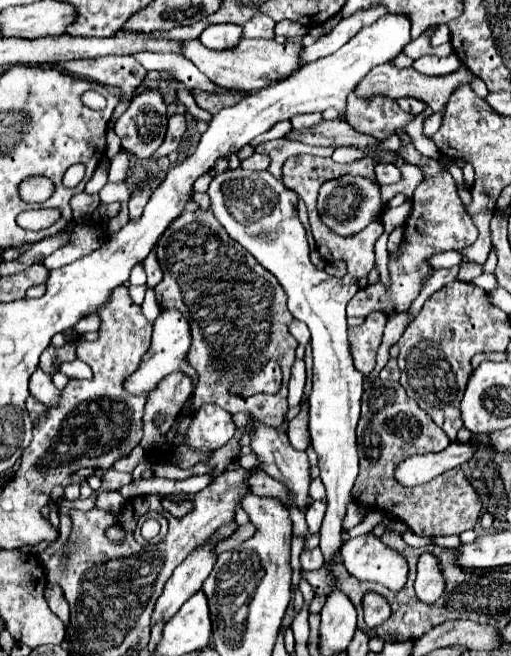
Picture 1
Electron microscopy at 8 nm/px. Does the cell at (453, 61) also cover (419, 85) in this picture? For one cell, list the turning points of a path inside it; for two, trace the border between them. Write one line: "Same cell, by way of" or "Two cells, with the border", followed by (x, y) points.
Two cells, with the border (412, 67), (415, 68), (417, 72), (420, 72), (422, 75), (435, 77), (452, 74), (453, 72), (456, 72), (462, 65)

